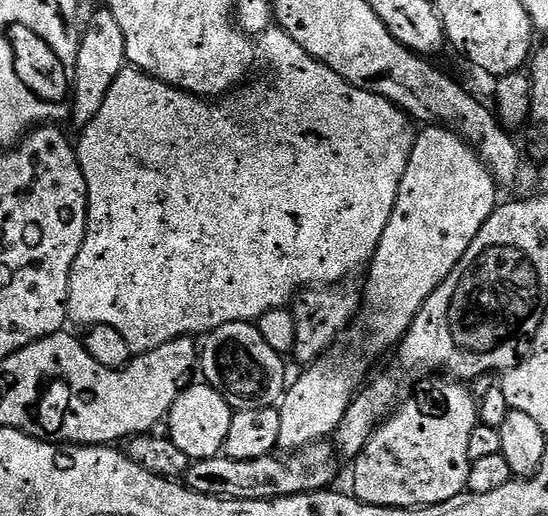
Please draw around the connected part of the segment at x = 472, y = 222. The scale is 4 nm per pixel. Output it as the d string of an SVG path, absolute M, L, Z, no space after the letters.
M428 125L421 131L424 132L415 136L412 145L410 161L398 189L398 201L394 201L394 213L390 213L382 241L378 241L372 262L366 268L368 280L362 286L362 306L358 319L364 322L368 335L354 336L352 347L345 351L329 350L328 354L321 355L315 363L307 364L301 370L304 372L293 383L291 380L287 384L278 404L282 426L278 429L276 446L281 452L299 451L310 443L318 443L335 435L342 417L346 417L346 409L350 409L353 399L365 382L368 359L382 354L387 347L395 348L399 344L430 293L434 293L434 289L438 289L438 285L442 285L442 281L450 277L454 265L462 261L466 249L470 249L474 237L478 237L482 225L486 225L498 206L498 184L488 171L488 166L468 146L466 140L439 125Z

